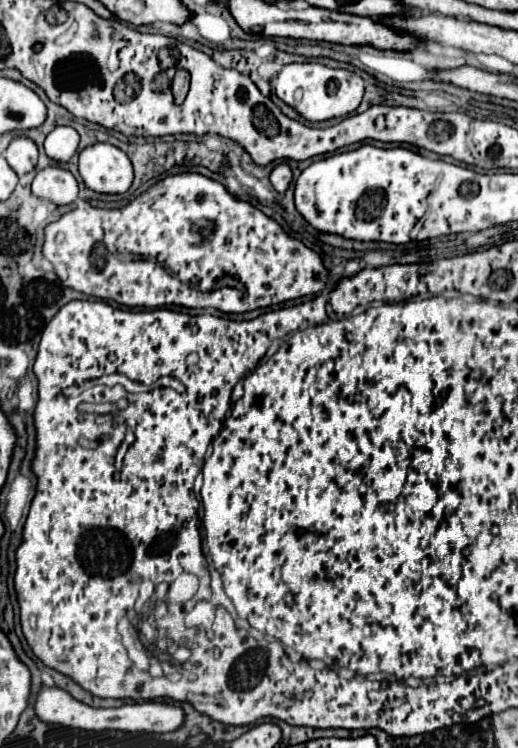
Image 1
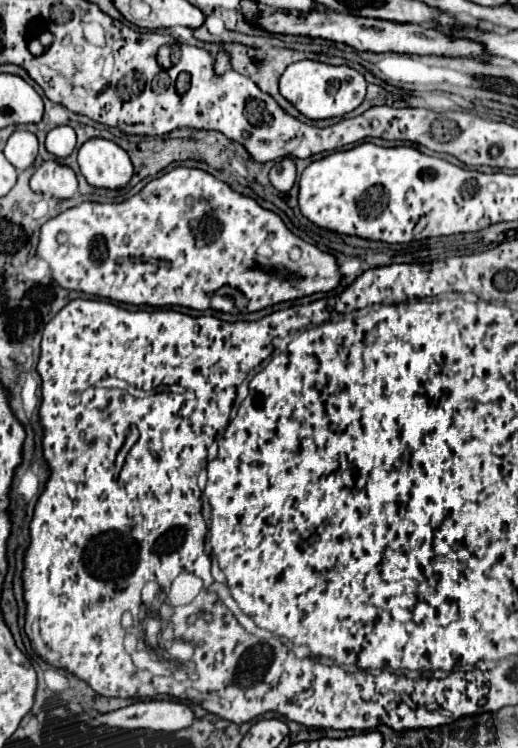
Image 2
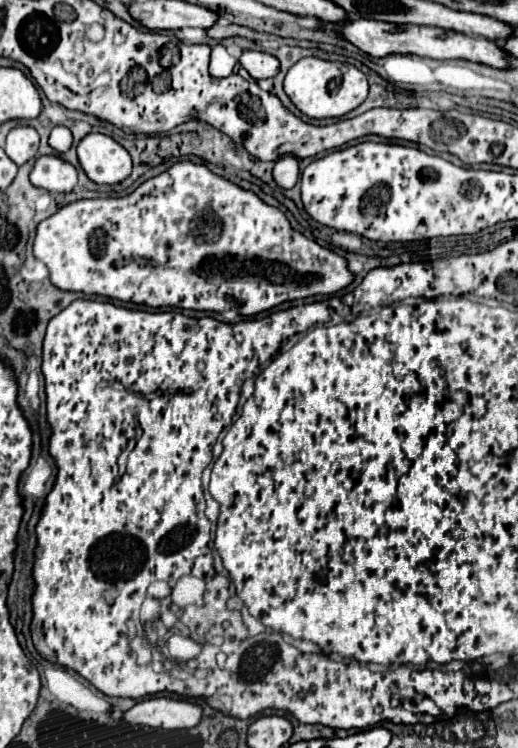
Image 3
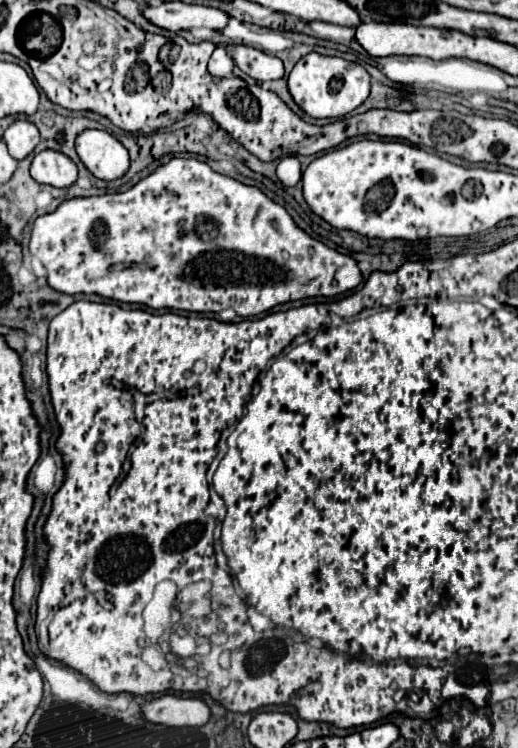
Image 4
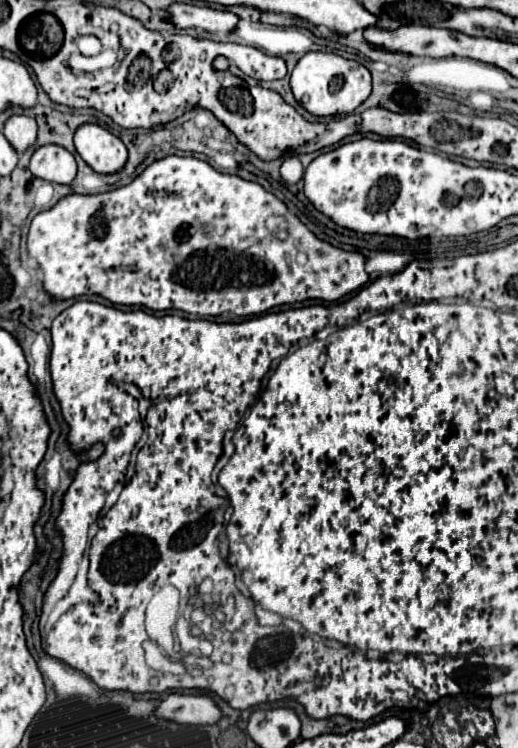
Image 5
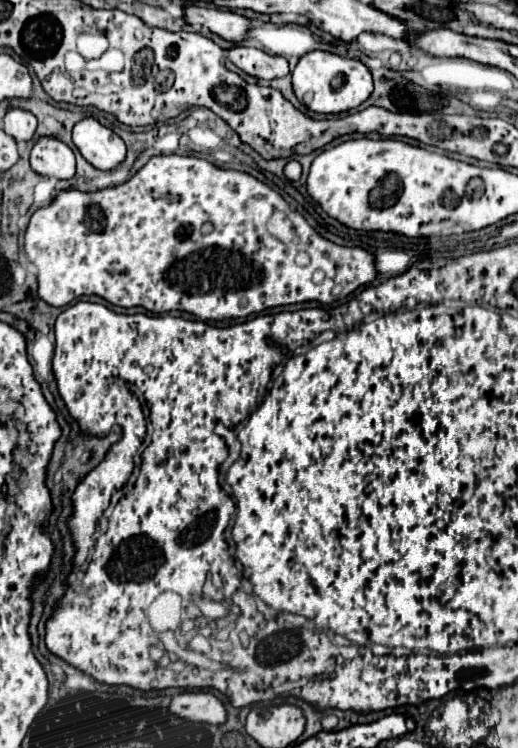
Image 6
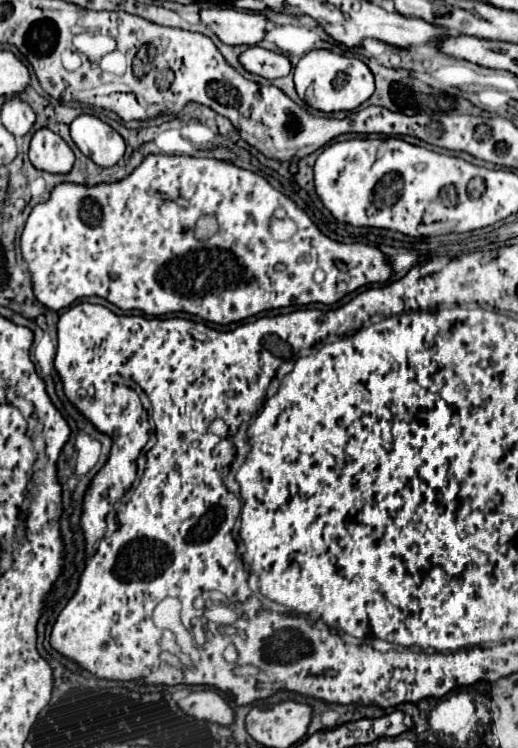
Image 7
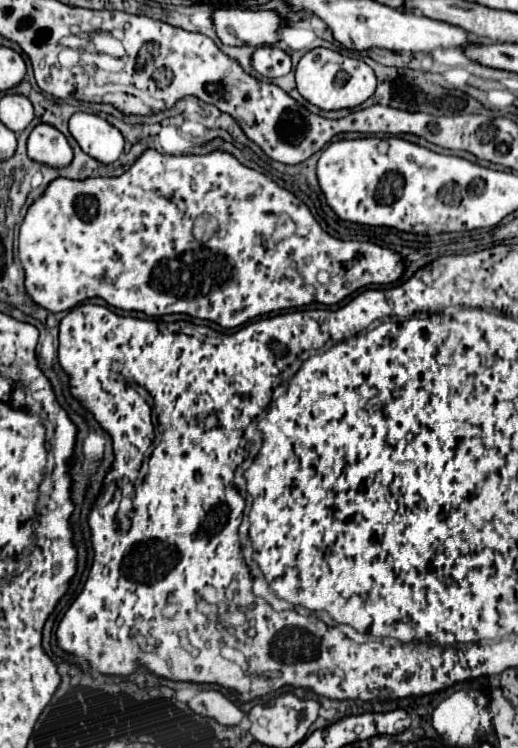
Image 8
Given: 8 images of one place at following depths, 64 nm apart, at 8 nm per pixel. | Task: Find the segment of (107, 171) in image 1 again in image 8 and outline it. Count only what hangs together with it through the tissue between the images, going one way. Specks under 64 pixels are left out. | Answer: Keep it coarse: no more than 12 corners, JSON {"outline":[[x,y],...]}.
{"outline":[[76,112],[68,126],[80,148],[104,164],[124,150],[120,130]]}

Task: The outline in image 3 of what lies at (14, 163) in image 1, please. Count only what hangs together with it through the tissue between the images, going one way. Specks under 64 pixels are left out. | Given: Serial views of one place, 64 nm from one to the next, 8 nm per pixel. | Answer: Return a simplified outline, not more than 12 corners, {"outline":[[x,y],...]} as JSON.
{"outline":[[32,126],[6,136],[6,154],[20,166],[36,156],[40,136]]}

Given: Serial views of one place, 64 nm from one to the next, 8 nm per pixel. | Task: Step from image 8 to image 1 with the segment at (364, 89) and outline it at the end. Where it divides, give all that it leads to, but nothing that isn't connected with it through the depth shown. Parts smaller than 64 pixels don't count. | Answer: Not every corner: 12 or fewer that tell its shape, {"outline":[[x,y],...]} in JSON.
{"outline":[[286,64],[280,100],[308,122],[354,112],[364,80],[352,70]]}

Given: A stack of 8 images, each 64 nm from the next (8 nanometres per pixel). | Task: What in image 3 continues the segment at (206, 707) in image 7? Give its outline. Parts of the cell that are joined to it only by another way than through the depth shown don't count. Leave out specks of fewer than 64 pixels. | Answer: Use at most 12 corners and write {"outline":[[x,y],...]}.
{"outline":[[148,698],[124,712],[128,724],[194,728],[202,708],[188,700]]}

